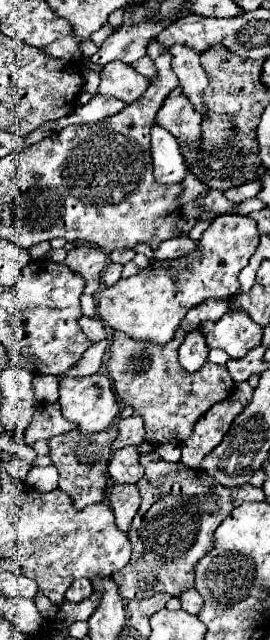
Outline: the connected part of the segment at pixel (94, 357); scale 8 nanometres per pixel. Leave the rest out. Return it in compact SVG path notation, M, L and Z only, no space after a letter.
M99 341L95 345L91 345L85 353L83 353L83 359L77 363L75 369L71 369L67 375L71 377L87 377L87 375L95 375L99 369L101 369L101 359L103 359L103 353L107 349L109 341Z

